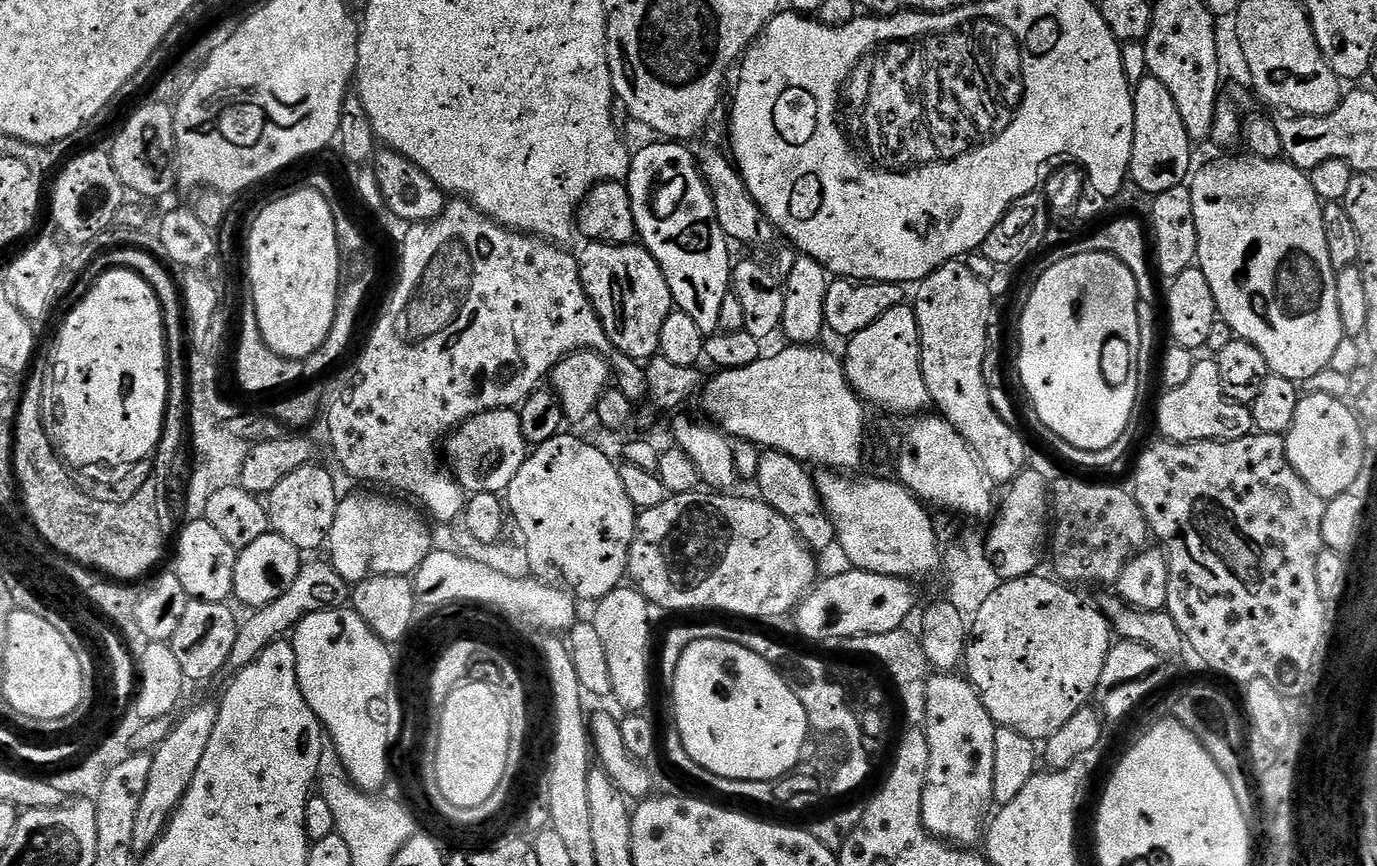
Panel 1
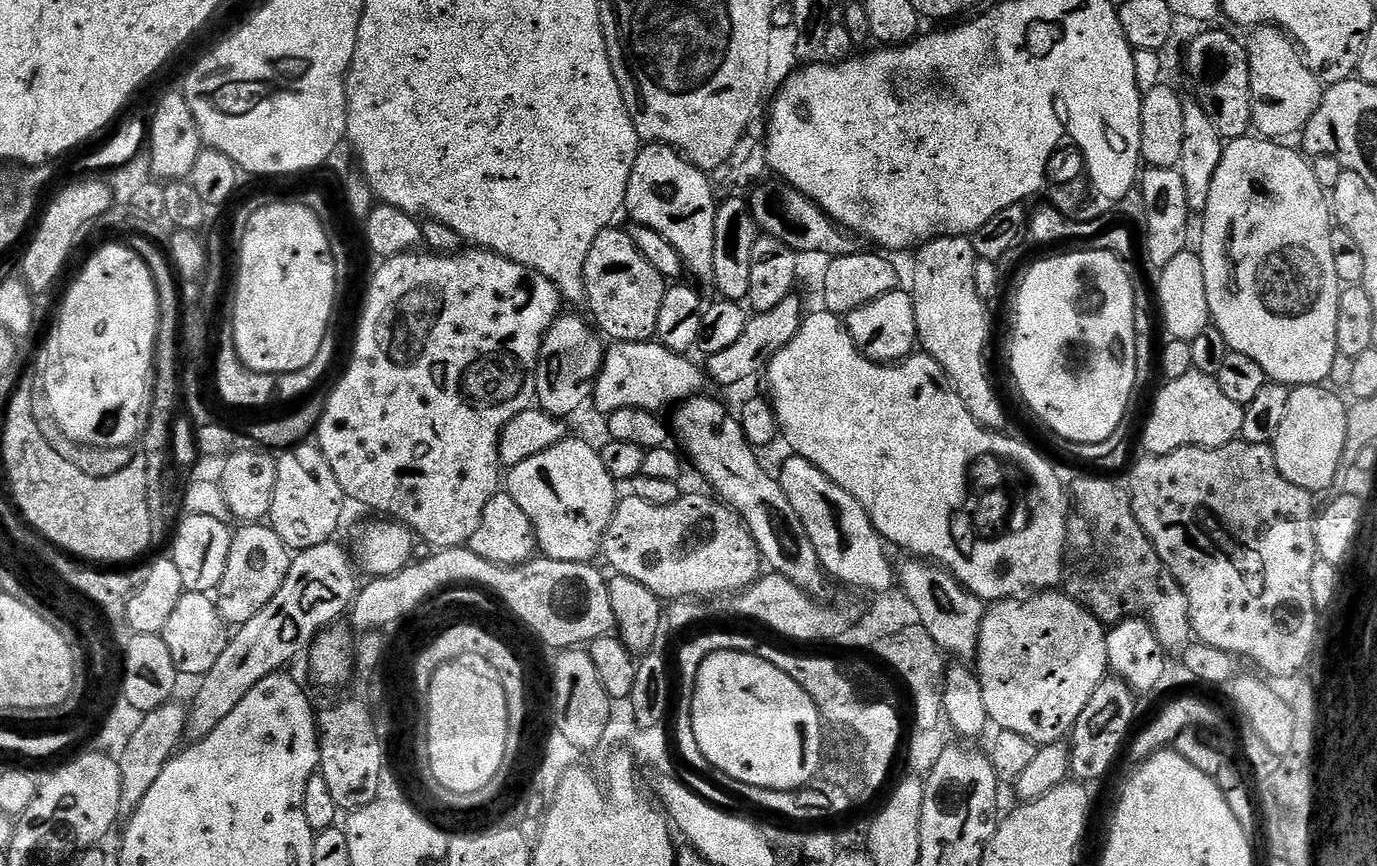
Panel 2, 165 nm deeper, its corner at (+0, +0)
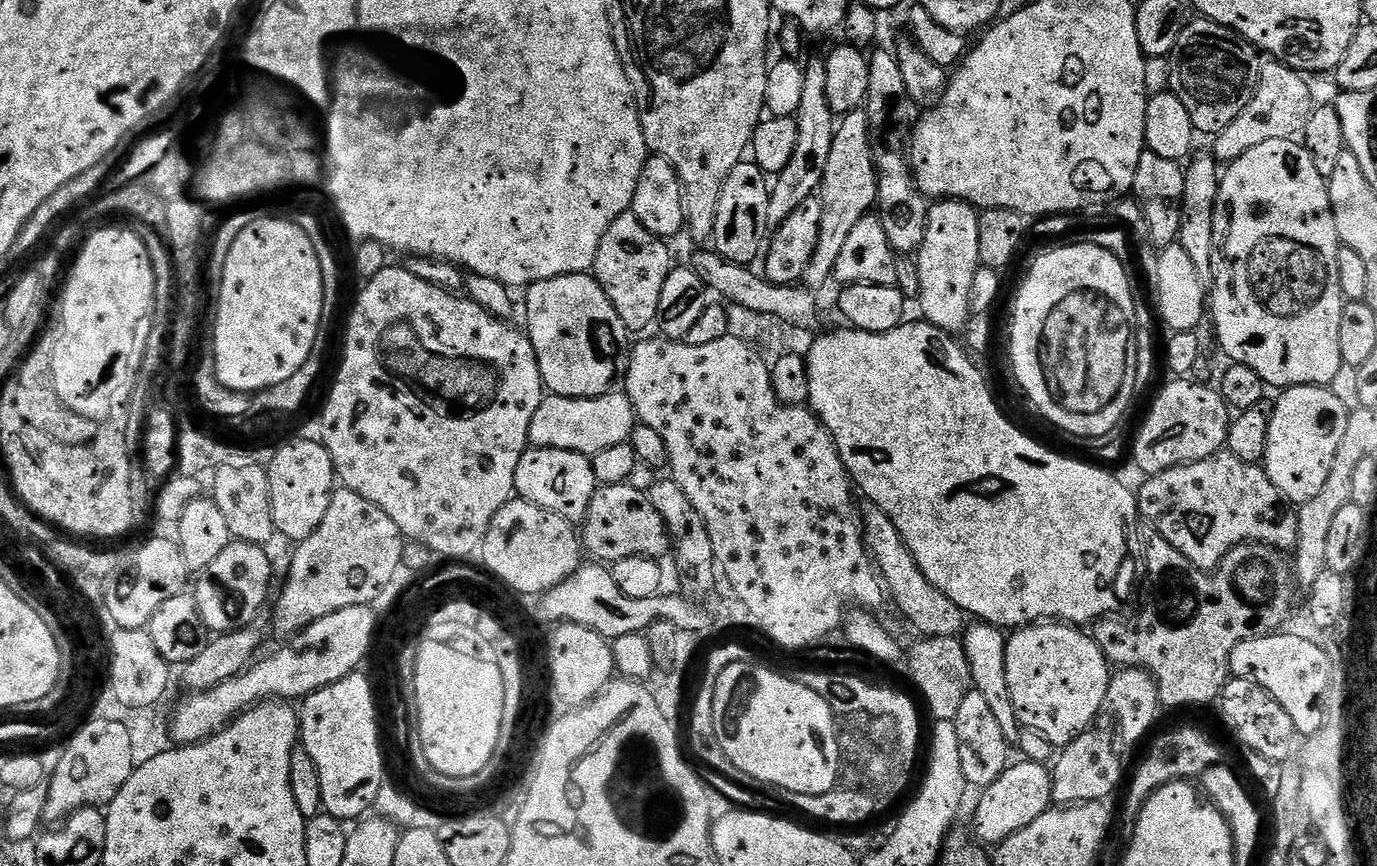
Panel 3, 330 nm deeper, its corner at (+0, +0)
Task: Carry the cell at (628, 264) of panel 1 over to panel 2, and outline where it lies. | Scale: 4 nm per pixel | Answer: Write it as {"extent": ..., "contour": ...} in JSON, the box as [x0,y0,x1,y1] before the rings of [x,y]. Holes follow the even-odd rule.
{"extent":[584,227,665,341],"contour":[[[623,227],[607,228],[594,238],[594,246],[590,246],[590,254],[586,258],[584,295],[595,327],[609,341],[651,341],[656,336],[658,310],[662,310],[665,291],[664,277],[650,266],[650,262],[646,262],[646,258],[642,258],[638,246],[634,246]]]}

